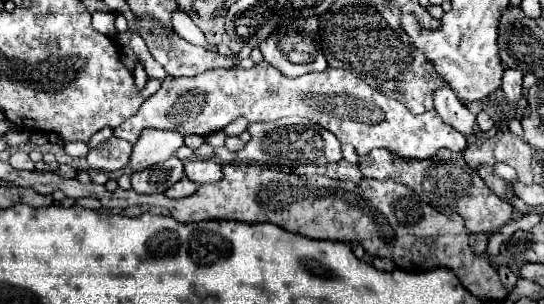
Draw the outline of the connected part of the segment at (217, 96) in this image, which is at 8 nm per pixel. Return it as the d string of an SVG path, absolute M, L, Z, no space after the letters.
M258 62L250 70L244 68L214 68L194 78L166 76L162 88L152 94L126 122L114 128L114 136L136 144L142 130L174 130L182 136L198 134L208 136L224 130L232 120L246 118L248 122L272 122L286 116L302 116L330 130L342 144L352 144L360 156L374 148L384 148L400 158L426 160L446 148L462 152L466 138L450 124L442 122L434 110L414 116L402 102L378 92L348 70L326 68L320 74L304 74L286 78L278 68L268 62Z

